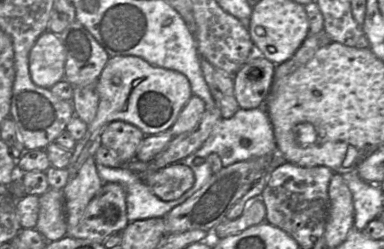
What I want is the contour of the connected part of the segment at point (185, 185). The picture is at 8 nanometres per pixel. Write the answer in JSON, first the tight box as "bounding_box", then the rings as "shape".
{"bounding_box":[134,164,195,201],"shape":[[[170,164],[155,172],[134,172],[141,178],[152,192],[163,201],[173,201],[189,190],[195,181],[191,168],[182,164]]]}

